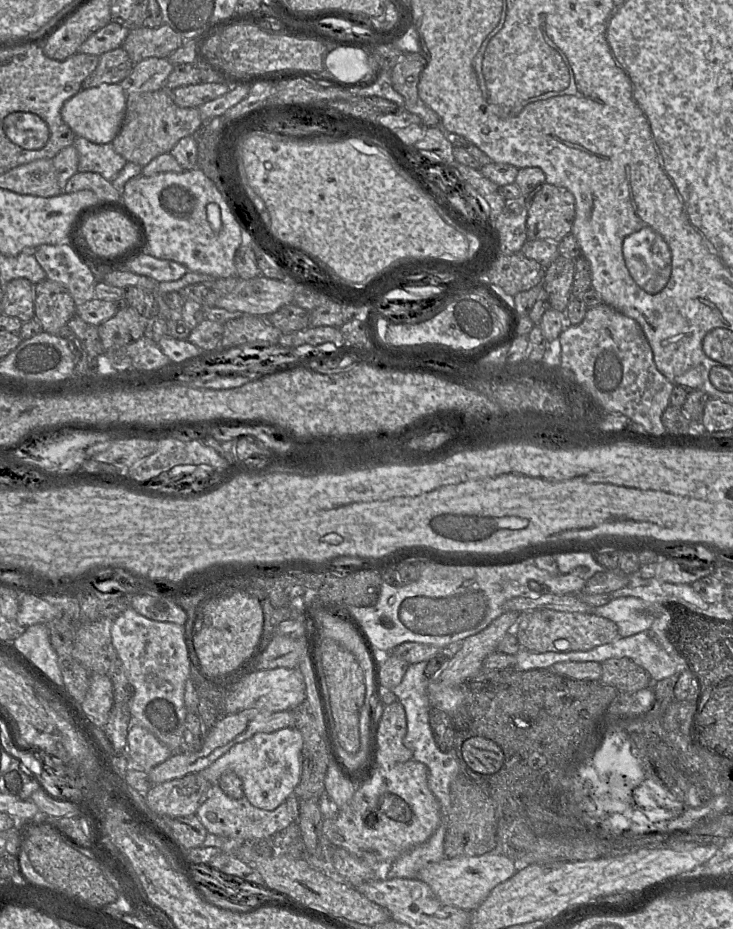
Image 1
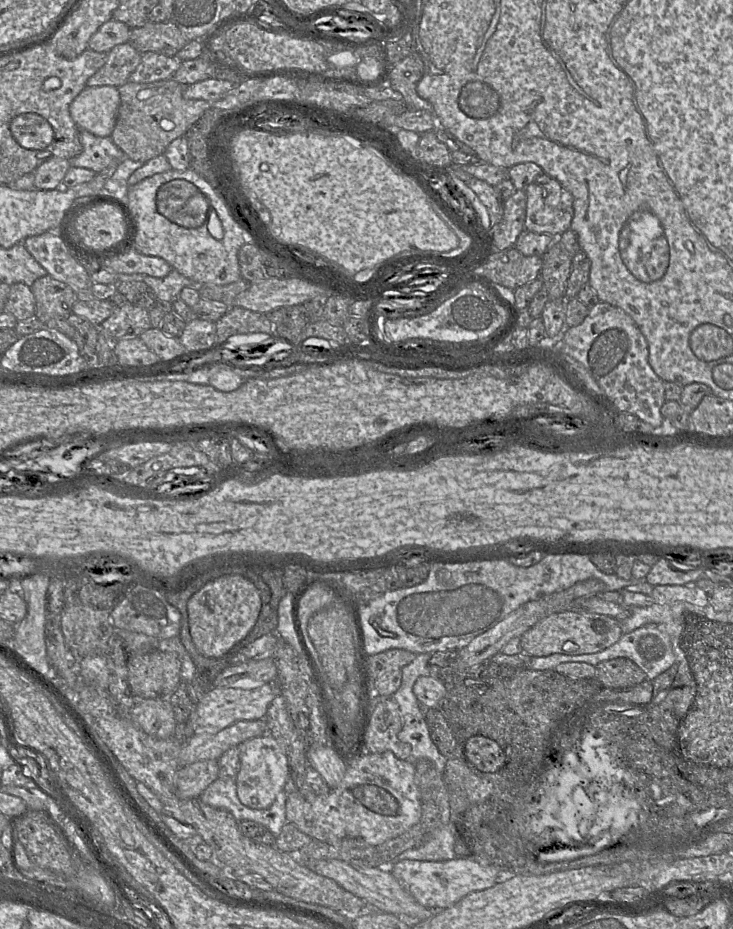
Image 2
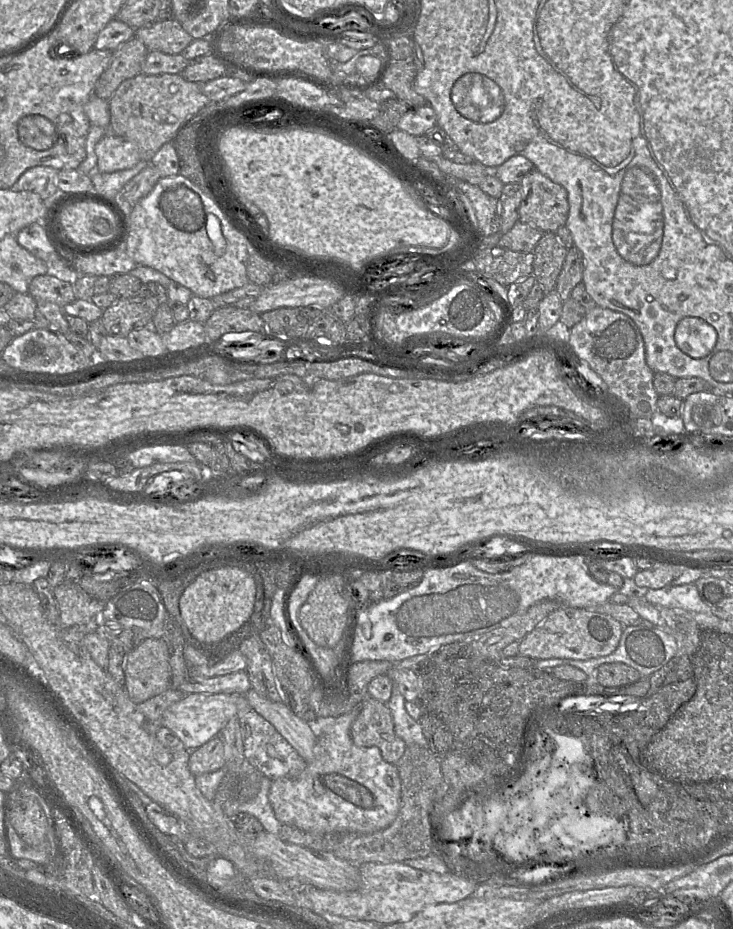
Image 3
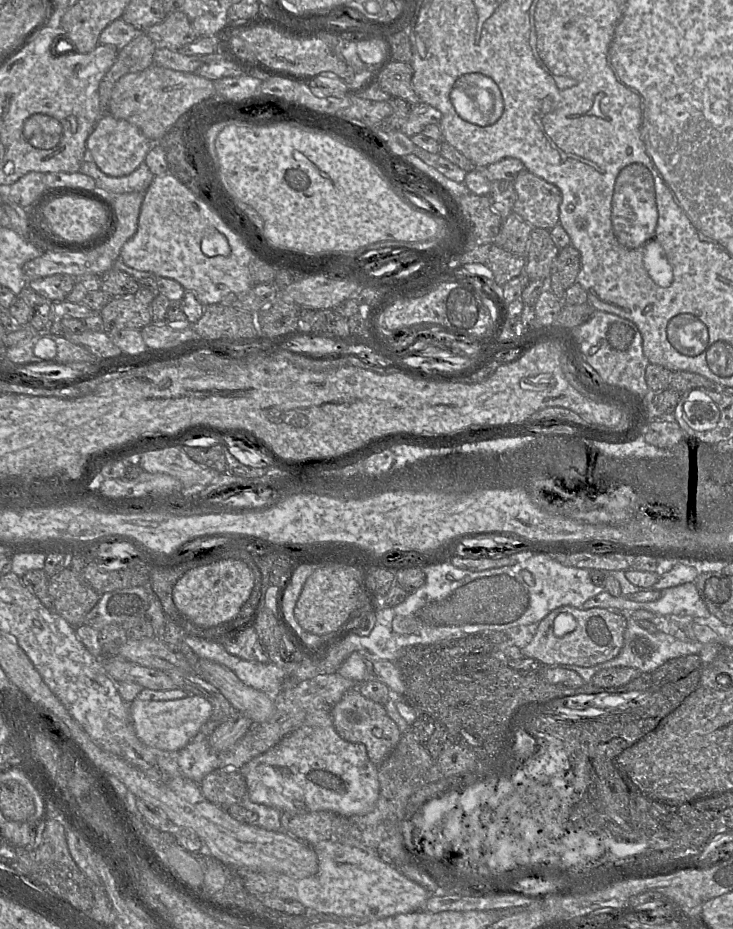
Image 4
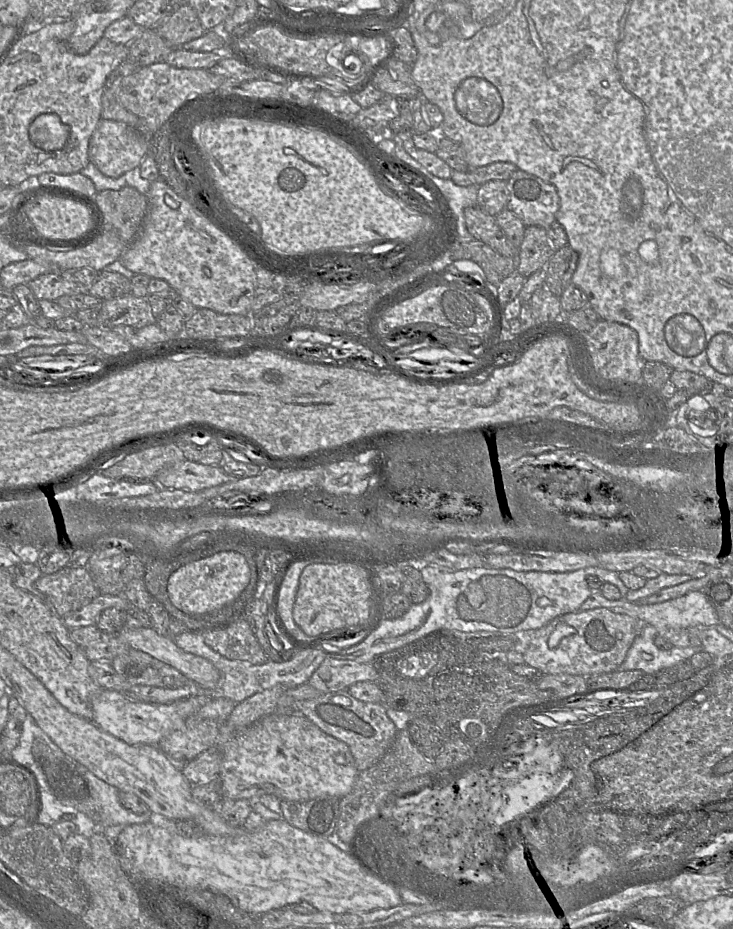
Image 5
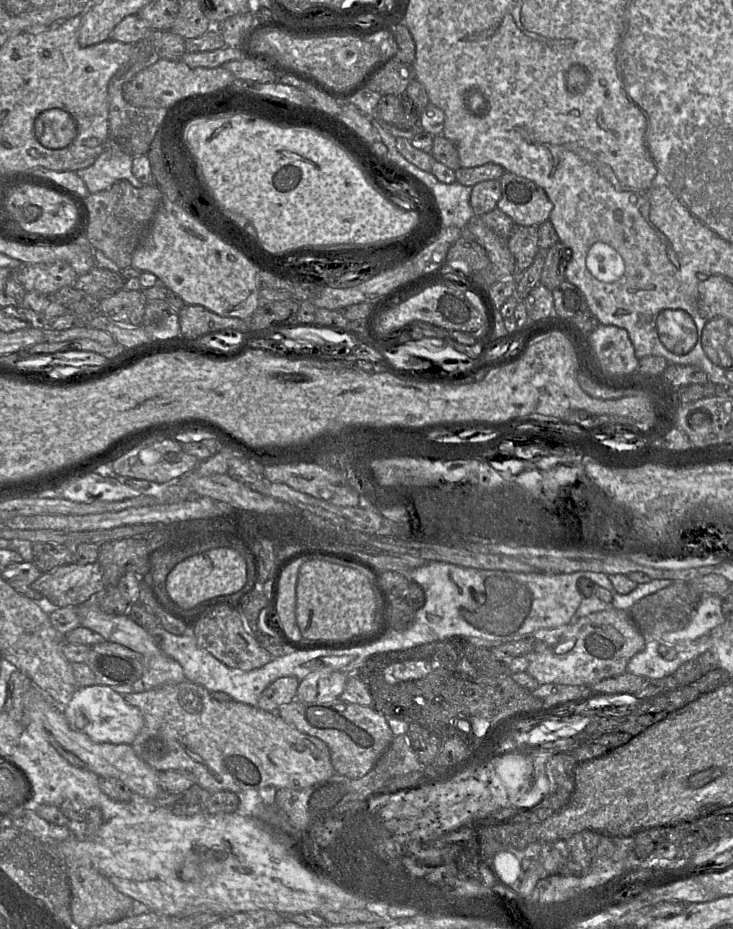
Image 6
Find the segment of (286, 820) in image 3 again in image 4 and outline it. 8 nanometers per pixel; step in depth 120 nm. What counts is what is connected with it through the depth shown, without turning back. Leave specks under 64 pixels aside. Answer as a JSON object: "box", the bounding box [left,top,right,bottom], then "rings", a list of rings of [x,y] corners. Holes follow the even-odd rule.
{"box":[240,711,379,817],"rings":[[[328,711],[309,713],[301,726],[240,770],[245,776],[249,799],[280,812],[306,814],[330,811],[344,817],[364,815],[373,810],[379,797],[377,766],[367,756],[363,744],[343,740],[336,732]]]}

